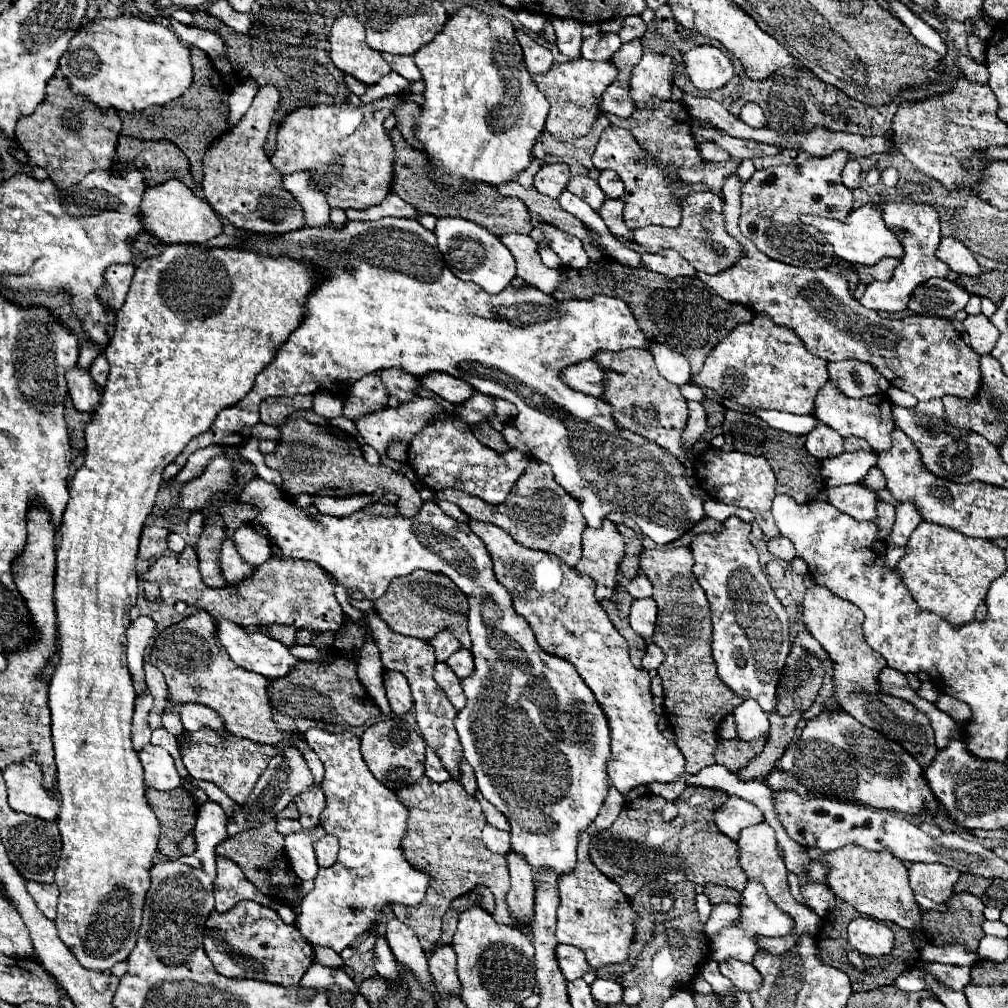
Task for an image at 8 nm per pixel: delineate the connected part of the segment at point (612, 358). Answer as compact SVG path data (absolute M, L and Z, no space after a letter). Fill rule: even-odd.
M628 348L624 352L600 350L600 354L596 352L592 360L604 366L602 398L612 406L614 420L620 422L622 428L632 430L664 446L666 450L676 454L680 462L686 462L686 454L684 450L680 450L680 434L684 430L684 422L688 420L686 400L676 384L664 380L658 374L652 354L648 350L638 350L638 348Z

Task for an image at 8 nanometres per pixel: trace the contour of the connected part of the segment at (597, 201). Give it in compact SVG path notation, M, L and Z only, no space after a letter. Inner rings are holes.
M572 176L568 182L568 190L574 196L582 198L586 204L590 204L594 210L598 210L606 200L606 194L598 186L598 182L588 178L588 176Z

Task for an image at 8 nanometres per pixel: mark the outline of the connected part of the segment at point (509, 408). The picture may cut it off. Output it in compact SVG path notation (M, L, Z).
M496 398L496 416L500 418L500 422L510 422L514 420L514 412L516 412L516 406L508 400L498 400Z

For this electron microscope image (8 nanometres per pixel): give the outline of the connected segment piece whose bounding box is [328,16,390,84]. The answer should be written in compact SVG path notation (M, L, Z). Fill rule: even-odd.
M340 16L334 20L328 40L330 58L344 74L358 78L364 84L376 84L390 72L390 66L382 54L366 46L364 26L358 22L358 18Z

